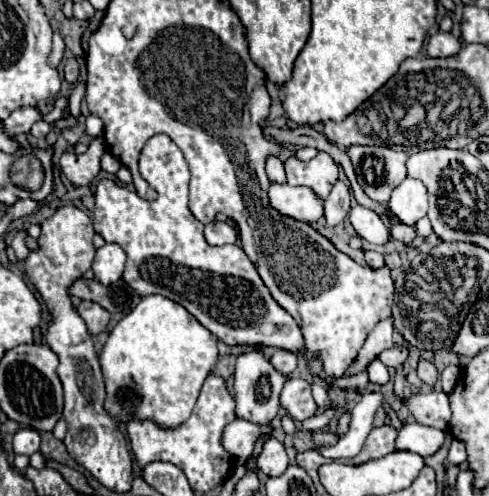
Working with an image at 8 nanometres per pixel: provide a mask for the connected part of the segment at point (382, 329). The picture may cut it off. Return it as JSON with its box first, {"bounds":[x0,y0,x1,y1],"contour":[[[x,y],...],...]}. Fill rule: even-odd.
{"bounds":[344,319,394,375],"contour":[[[384,319],[376,325],[376,329],[372,329],[372,333],[368,335],[364,347],[360,349],[356,361],[346,369],[344,375],[356,375],[356,373],[364,373],[364,369],[368,367],[368,363],[382,353],[384,349],[390,349],[394,345],[394,337],[392,337],[392,321]]]}

